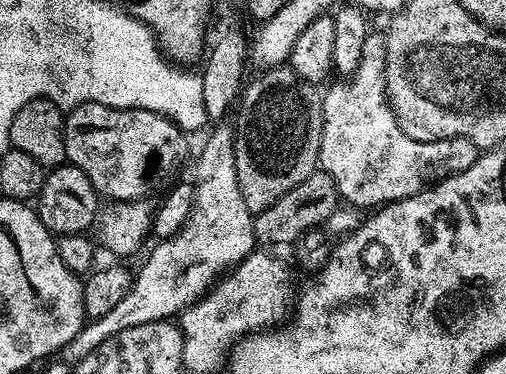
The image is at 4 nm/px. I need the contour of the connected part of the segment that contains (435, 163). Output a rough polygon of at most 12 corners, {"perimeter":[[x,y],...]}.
{"perimeter":[[383,34],[322,95],[319,170],[379,209],[474,165],[468,139],[402,133]]}

